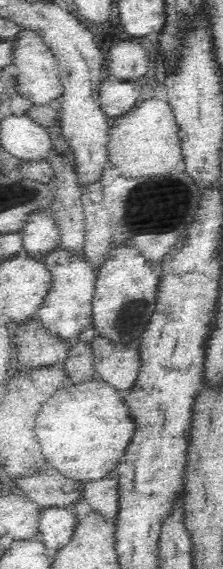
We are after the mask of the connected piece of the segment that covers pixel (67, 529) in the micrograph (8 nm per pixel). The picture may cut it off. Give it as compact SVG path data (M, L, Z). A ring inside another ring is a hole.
M51 507L39 515L38 536L53 552L70 543L81 514L69 508Z

